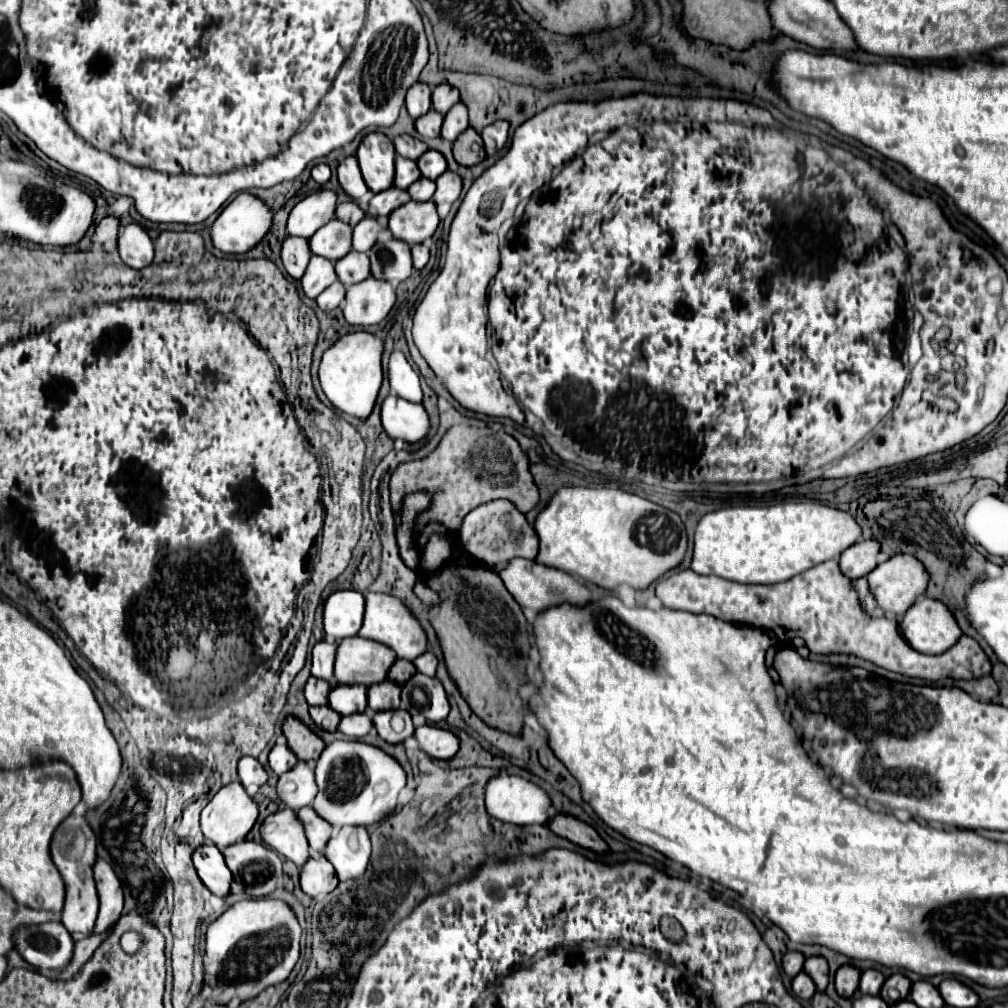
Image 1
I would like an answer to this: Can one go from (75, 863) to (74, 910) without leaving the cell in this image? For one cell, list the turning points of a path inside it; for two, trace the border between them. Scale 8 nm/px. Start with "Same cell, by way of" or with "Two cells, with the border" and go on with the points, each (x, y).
Same cell, by way of (75, 886)

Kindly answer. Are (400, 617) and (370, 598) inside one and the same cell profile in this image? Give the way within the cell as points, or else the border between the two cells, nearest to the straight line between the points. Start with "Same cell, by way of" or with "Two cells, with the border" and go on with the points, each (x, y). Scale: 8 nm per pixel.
Same cell, by way of (381, 616)

